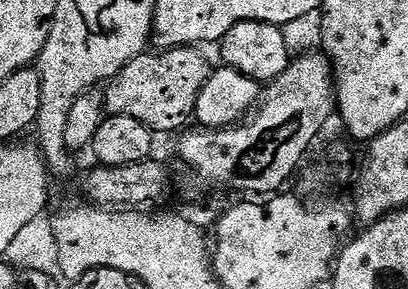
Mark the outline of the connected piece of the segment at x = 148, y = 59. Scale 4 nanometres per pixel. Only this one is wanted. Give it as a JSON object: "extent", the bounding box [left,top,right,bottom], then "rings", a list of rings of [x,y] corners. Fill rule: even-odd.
{"extent":[105,47,213,133],"rings":[[[180,47],[162,51],[145,51],[133,59],[105,89],[105,109],[112,117],[137,119],[146,129],[159,133],[182,130],[195,112],[197,95],[211,77],[213,65],[195,47]]]}

